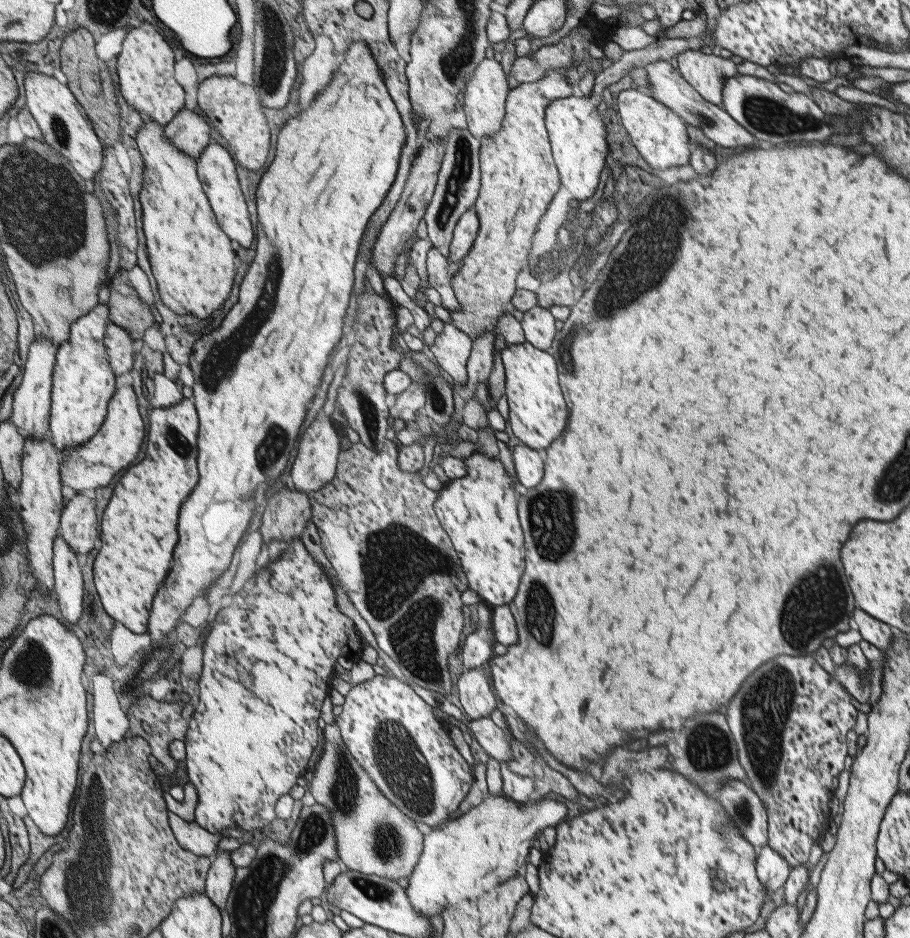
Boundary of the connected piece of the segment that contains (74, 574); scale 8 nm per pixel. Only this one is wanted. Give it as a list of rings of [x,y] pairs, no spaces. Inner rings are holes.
[[[59,536],[55,545],[56,593],[62,610],[62,616],[68,622],[80,622],[84,616],[84,557],[74,552],[64,536]]]

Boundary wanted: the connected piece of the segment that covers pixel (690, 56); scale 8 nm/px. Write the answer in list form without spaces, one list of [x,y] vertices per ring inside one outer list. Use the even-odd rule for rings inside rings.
[[[694,50],[679,54],[678,70],[708,102],[721,108],[726,82],[739,74],[732,60]]]

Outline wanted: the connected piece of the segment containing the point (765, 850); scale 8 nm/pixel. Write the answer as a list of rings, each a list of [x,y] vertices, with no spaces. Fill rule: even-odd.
[[[769,844],[760,848],[757,853],[759,881],[767,886],[771,896],[778,888],[785,885],[789,877],[789,864],[782,858],[778,851],[769,847]]]

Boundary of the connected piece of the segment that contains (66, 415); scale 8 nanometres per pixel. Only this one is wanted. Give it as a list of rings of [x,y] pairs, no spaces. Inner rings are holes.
[[[99,304],[88,316],[75,322],[72,338],[61,345],[55,373],[51,438],[60,450],[86,445],[107,422],[111,402],[119,392],[122,379],[112,366],[111,354],[106,346],[111,324],[110,306]]]

